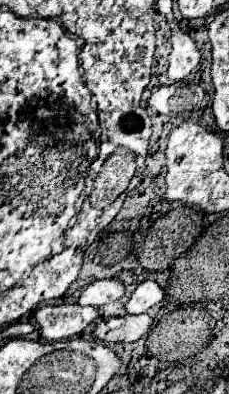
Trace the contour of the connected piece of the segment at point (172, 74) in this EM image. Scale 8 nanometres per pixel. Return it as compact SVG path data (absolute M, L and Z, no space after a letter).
M175 29L171 33L171 43L173 49L169 53L169 67L167 67L167 77L171 81L181 81L187 77L201 61L201 55L189 35L185 35L181 29Z

